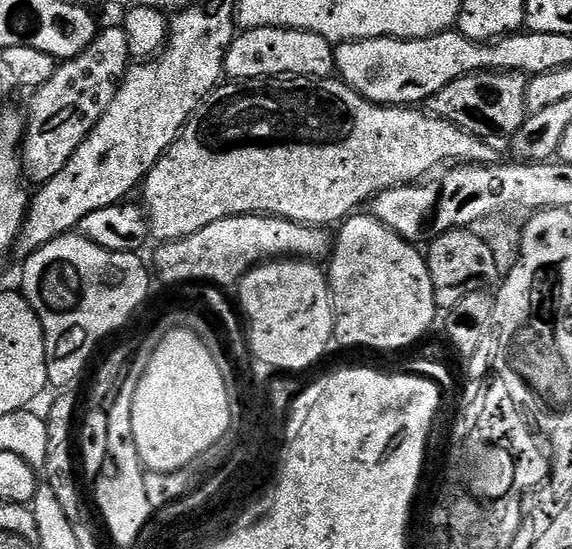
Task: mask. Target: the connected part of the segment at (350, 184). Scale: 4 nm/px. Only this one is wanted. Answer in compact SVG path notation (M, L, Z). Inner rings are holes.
M336 77L228 81L208 94L167 153L152 166L142 184L142 206L148 213L151 238L156 241L185 239L198 229L206 229L206 225L214 225L214 221L235 215L276 215L328 229L331 223L339 224L384 190L415 184L435 167L495 164L496 151L484 142L488 141L437 115L429 115L427 110L370 103Z

